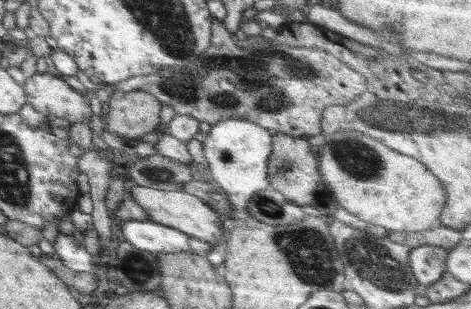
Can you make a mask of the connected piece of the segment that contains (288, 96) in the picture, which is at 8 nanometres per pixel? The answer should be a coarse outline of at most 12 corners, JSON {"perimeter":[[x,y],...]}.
{"perimeter":[[214,18],[193,64],[112,86],[211,126],[320,134],[368,90],[325,50],[236,48]]}

